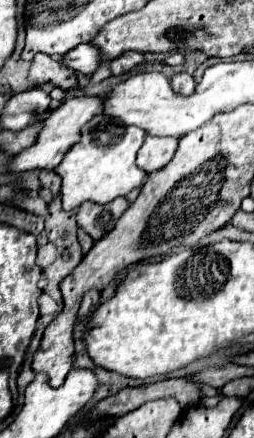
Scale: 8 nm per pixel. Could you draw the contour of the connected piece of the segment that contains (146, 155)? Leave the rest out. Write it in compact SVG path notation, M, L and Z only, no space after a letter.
M145 137L139 153L137 153L137 165L143 169L147 175L163 169L175 155L177 151L177 141L175 137Z

